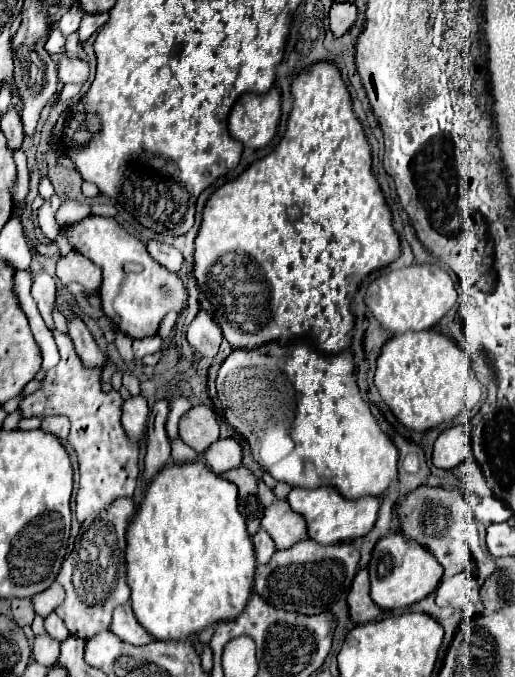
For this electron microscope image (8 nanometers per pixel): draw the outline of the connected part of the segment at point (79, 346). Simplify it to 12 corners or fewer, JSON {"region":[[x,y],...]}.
{"region":[[78,316],[68,320],[70,338],[84,366],[104,368],[108,356],[98,348]]}

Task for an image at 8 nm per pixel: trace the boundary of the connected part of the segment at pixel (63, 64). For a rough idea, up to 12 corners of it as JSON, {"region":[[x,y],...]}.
{"region":[[60,56],[58,78],[62,84],[84,82],[88,64],[80,58]]}

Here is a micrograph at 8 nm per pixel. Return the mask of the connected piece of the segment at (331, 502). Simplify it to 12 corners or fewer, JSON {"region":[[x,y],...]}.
{"region":[[292,488],[288,504],[320,544],[366,536],[378,498]]}

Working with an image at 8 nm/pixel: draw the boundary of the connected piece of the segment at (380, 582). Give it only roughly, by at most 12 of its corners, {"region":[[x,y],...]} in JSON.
{"region":[[400,532],[378,540],[368,564],[382,610],[438,588],[442,566]]}

